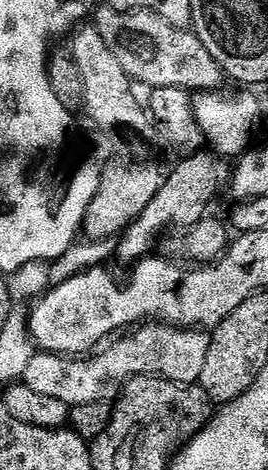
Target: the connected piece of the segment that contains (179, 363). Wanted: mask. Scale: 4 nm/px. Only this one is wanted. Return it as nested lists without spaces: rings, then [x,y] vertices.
[[[142,323],[132,331],[110,340],[104,348],[92,355],[73,356],[37,351],[27,366],[23,384],[31,387],[31,391],[37,395],[63,399],[63,403],[70,407],[79,403],[116,402],[121,395],[122,385],[129,378],[144,373],[166,377],[168,381],[180,385],[195,385],[201,380],[209,339],[210,334],[197,327]]]

